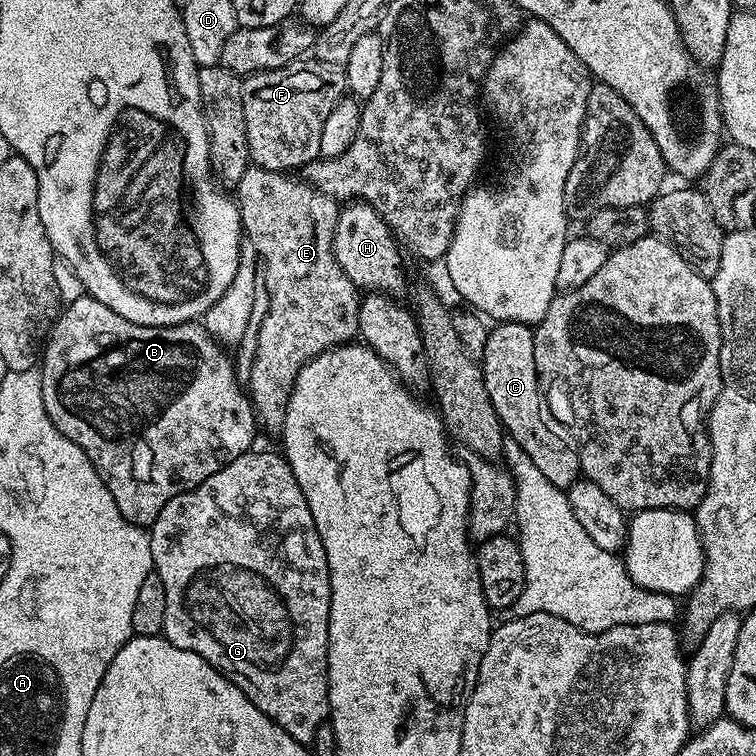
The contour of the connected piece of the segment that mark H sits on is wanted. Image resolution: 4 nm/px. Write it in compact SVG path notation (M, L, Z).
M363 202L345 203L334 226L332 245L334 258L338 258L338 266L342 266L346 278L350 278L357 290L383 292L393 298L401 295L399 292L404 288L404 260L400 257L401 249L396 237L388 229L388 224L376 213L374 206Z

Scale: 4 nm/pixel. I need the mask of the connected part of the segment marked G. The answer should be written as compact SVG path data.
M249 450L234 462L222 466L206 482L170 498L166 506L162 506L162 514L158 514L156 521L150 526L148 537L150 538L150 554L154 571L162 578L162 586L166 586L166 622L164 623L163 637L174 646L182 650L190 650L198 654L210 666L214 666L266 718L278 722L290 738L298 742L311 745L318 726L322 726L329 719L328 710L328 627L330 626L330 602L332 591L330 590L330 570L328 559L322 538L318 534L318 526L314 522L314 514L310 514L310 506L306 502L306 494L302 494L302 486L298 486L298 478L290 470L287 460L279 451L256 452Z

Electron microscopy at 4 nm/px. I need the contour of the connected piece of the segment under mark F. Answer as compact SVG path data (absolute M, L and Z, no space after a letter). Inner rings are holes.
M304 58L284 68L243 77L243 82L242 110L246 114L249 161L257 168L291 173L317 159L322 126L336 104L346 96L343 67Z

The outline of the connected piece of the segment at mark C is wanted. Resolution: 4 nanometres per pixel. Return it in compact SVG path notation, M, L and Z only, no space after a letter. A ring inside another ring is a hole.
M501 320L491 325L488 337L484 340L484 385L486 394L490 394L490 402L494 402L494 410L500 419L505 433L530 454L530 458L538 466L544 477L554 482L554 486L567 490L574 481L581 479L580 459L576 446L558 427L544 400L542 377L534 366L533 325Z

